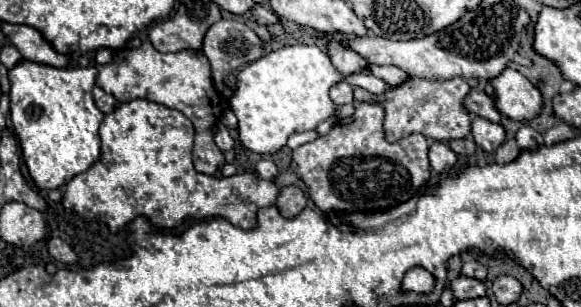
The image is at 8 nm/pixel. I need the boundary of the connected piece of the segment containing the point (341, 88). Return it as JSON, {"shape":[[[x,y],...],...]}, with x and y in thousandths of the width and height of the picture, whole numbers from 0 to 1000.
{"shape":[[[580,270],[580,277],[570,290],[570,329],[573,329],[577,342],[604,336],[604,329],[608,329],[608,283],[597,277],[597,270]]]}

